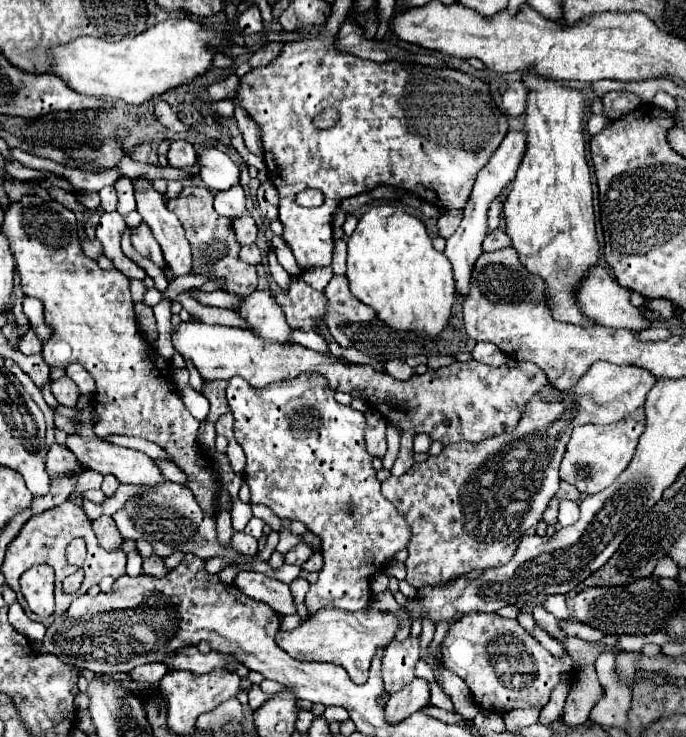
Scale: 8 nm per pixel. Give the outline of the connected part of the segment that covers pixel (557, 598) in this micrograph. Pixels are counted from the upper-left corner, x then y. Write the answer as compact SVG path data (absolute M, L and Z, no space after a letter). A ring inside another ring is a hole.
M549 595L549 597L545 597L543 607L545 607L551 615L555 615L557 619L565 619L565 617L571 615L571 609L567 607L563 595Z

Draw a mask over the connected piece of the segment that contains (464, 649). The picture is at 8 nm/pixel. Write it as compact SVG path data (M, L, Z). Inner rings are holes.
M467 613L451 625L447 639L443 641L443 665L459 675L473 693L473 701L491 713L507 713L513 709L543 709L551 691L561 681L561 673L573 673L573 661L567 653L555 659L539 641L535 641L515 619L499 617L497 613Z

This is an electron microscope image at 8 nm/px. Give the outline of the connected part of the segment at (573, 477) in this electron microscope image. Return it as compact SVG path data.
M625 419L611 425L579 425L573 429L571 441L567 443L567 451L561 461L561 479L575 485L581 493L599 493L609 487L629 465L633 459L637 441L645 425L633 419Z

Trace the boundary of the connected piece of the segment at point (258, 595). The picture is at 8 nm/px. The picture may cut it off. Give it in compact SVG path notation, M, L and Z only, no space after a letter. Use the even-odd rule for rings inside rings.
M241 571L235 579L235 587L239 587L249 599L267 603L281 615L297 613L289 585L283 581L271 579L257 571Z

